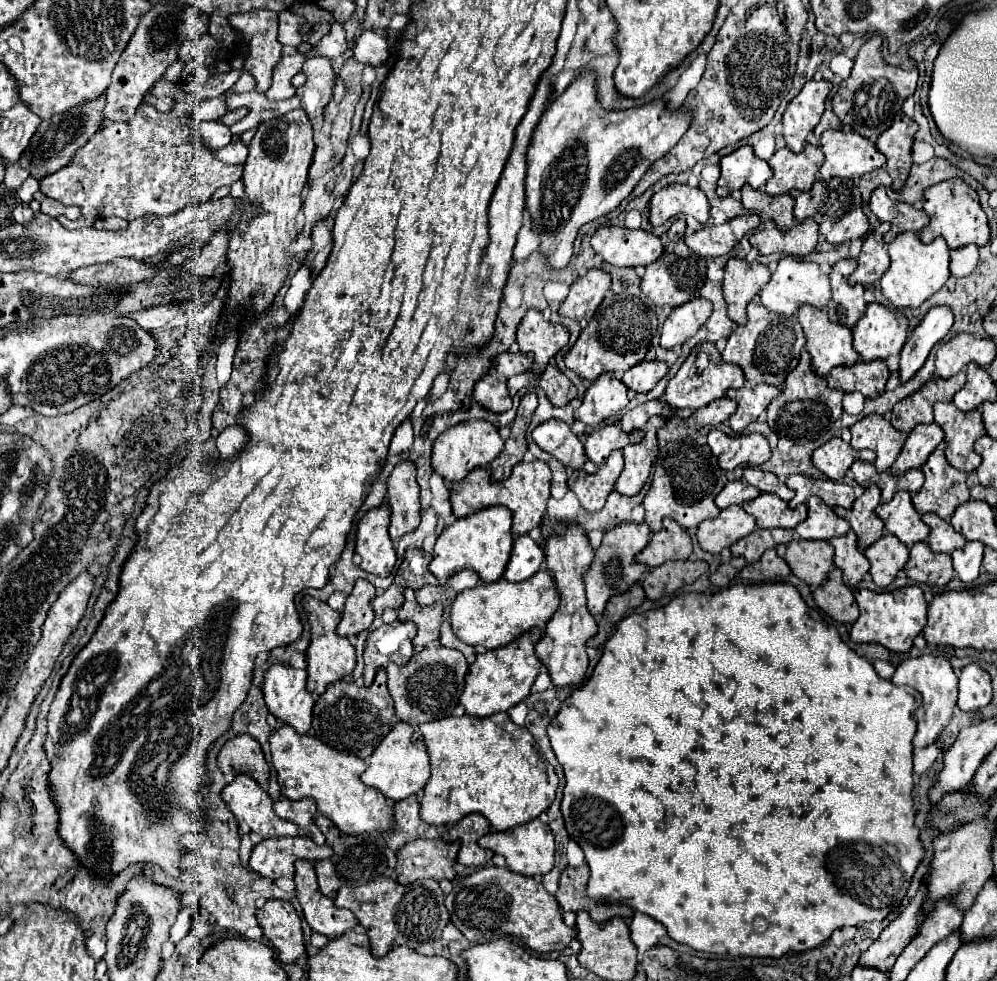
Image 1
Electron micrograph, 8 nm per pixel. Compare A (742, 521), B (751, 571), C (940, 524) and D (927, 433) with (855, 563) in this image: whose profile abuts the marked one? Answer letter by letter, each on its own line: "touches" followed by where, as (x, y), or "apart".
A: apart
B: apart
C: apart
D: apart

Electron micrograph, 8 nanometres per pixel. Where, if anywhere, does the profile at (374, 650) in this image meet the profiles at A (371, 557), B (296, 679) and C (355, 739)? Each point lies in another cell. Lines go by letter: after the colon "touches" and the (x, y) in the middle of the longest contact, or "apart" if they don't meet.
A: apart
B: apart
C: touches (374, 677)

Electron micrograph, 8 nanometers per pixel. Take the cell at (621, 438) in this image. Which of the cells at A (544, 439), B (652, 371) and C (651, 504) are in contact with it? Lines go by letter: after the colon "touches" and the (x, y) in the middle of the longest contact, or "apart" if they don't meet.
A: touches (584, 449)
B: apart
C: apart

